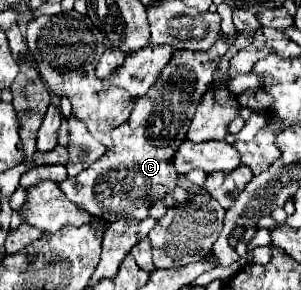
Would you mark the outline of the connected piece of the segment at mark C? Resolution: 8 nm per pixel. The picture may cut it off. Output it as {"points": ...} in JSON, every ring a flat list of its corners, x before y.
{"points":[[220,33,220,39,210,47,210,51,176,51,148,95,136,101,130,119,112,131,114,147,108,149,104,159,98,159,96,165,92,163,92,167,80,175,68,177,60,183,60,189,68,195,68,199,106,221,120,217,148,217,150,203,162,199,168,191,172,191,172,187,176,187,178,173,172,167,172,155,184,141,194,109,208,91,222,55,234,43,236,39,226,39]]}

